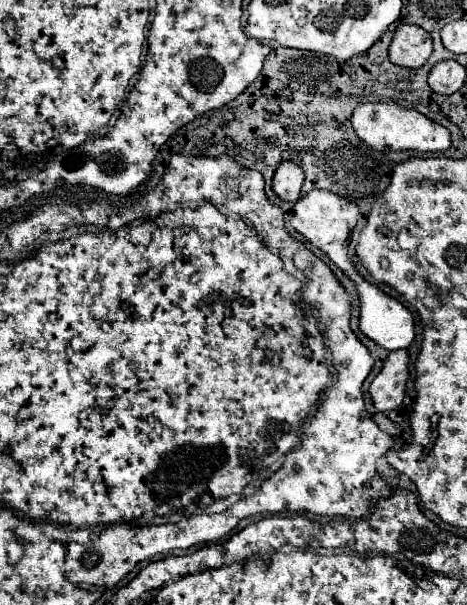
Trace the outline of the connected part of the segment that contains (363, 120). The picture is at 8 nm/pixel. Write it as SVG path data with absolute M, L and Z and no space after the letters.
M358 104L352 114L352 128L356 134L376 150L418 150L418 152L446 152L450 148L448 128L432 122L424 114L402 108L398 104Z

